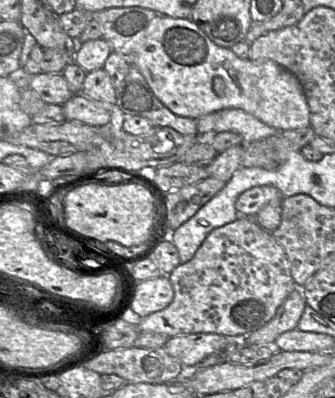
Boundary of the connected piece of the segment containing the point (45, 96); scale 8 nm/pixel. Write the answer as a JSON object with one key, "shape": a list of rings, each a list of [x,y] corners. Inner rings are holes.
{"shape":[[[38,73],[29,76],[28,87],[37,92],[46,104],[63,105],[74,96],[62,73]]]}

